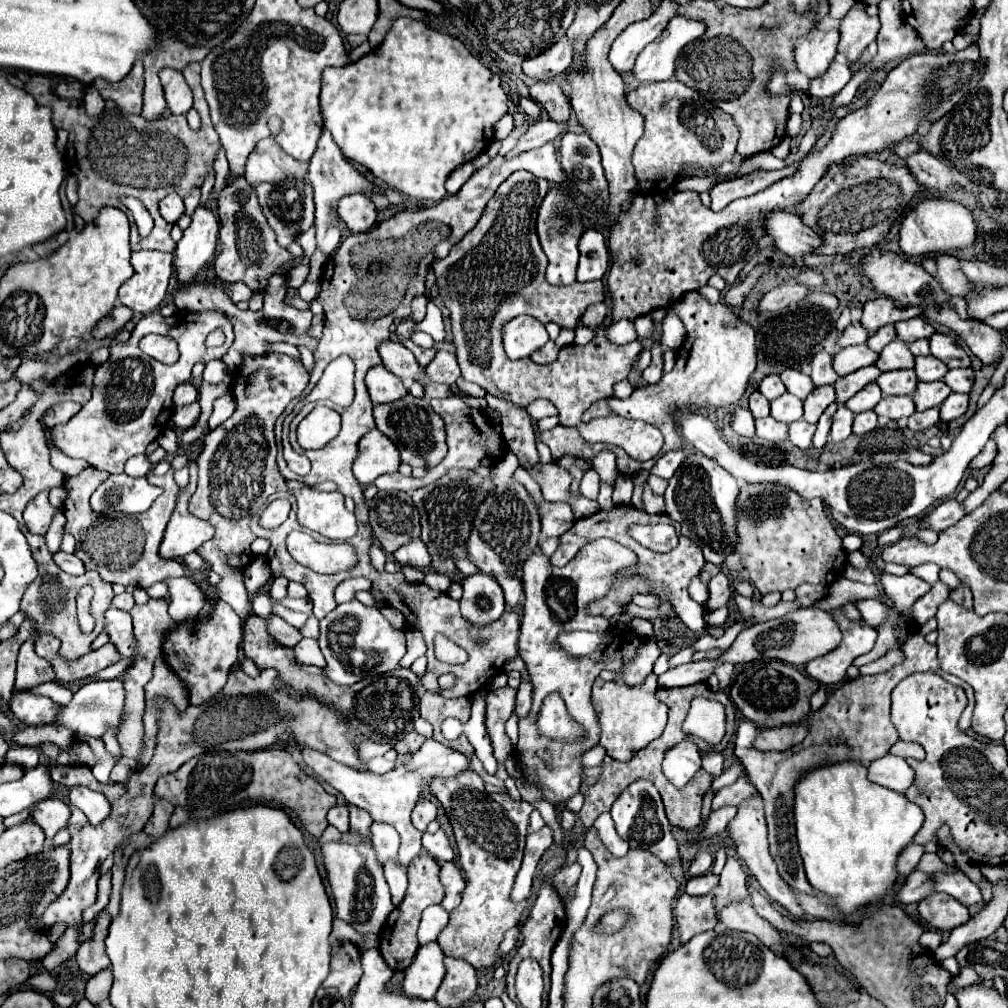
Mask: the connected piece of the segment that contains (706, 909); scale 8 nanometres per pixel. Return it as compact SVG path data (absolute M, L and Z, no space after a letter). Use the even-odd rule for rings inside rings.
M686 892L676 900L674 906L676 926L682 942L688 942L700 932L708 932L718 924L712 896L688 896Z

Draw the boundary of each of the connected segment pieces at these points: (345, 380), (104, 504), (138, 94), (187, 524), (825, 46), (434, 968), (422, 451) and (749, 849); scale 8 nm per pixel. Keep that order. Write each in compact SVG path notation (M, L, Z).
M342 354L326 366L314 390L296 406L296 410L290 416L286 416L284 428L290 428L290 422L304 404L330 400L339 407L346 408L352 404L352 398L354 398L354 362L348 354Z
M128 474L108 476L90 498L94 512L146 512L152 502L162 494L162 488L148 484L146 478L130 478Z
M142 60L134 64L132 72L124 80L116 84L108 84L106 80L94 80L92 88L96 88L104 100L114 100L122 112L140 114L142 112L142 88L144 88Z
M192 460L190 462L190 484L186 492L178 498L172 518L164 530L162 544L160 544L160 558L164 560L178 560L180 556L196 552L206 540L214 536L214 528L208 522L188 512L188 500L196 490L196 474L198 474L198 466L196 466L196 460Z
M814 28L806 36L802 36L800 42L794 46L796 66L808 80L814 80L828 70L830 62L836 56L838 36L838 30L822 32Z
M430 942L418 948L414 962L404 972L404 994L420 1000L434 998L446 970L444 970L444 954L438 946L438 942Z
M408 394L392 404L378 404L374 406L374 418L376 418L378 430L384 432L400 448L402 462L410 464L412 468L416 466L426 468L428 464L436 466L448 452L444 420L422 398L414 398Z
M754 792L748 800L744 800L742 804L738 804L738 814L728 822L728 836L734 842L734 848L738 852L738 856L746 862L746 866L750 868L750 872L756 876L758 884L766 890L766 894L776 900L778 904L782 904L786 910L790 910L794 916L802 916L800 906L796 904L796 900L792 900L792 892L790 886L780 878L778 870L776 870L776 862L772 860L770 852L768 852L768 832L766 832L766 820L764 820L764 808L762 808L762 796L758 792Z

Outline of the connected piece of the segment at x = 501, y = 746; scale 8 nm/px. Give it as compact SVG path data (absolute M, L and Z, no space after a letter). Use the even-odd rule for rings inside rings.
M510 686L490 690L486 696L486 730L492 740L494 758L506 762L510 756L510 738L504 732L504 722L510 718L516 704L516 690Z

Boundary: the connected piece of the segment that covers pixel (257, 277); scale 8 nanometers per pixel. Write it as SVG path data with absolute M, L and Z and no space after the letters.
M244 178L230 180L230 184L222 190L218 200L218 218L220 252L214 262L216 276L226 284L244 282L252 292L264 292L268 288L268 280L274 274L280 274L282 268L294 260L294 256L286 248L278 246L276 236L262 214L258 196Z

